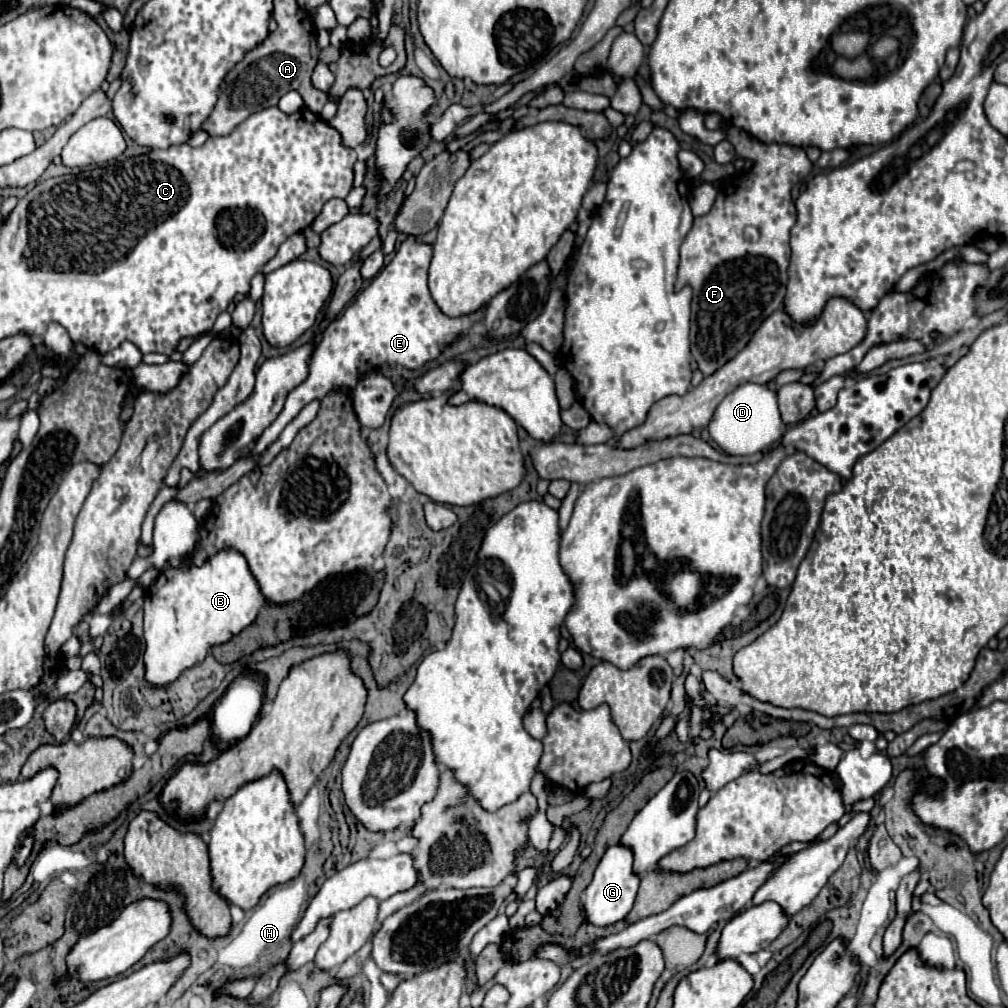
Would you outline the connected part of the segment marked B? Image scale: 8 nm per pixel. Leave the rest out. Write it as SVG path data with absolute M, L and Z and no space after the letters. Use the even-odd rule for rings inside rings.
M220 550L200 568L182 566L180 570L162 570L146 590L144 604L146 684L164 688L176 682L186 670L204 662L214 646L232 640L248 628L262 604L264 598L258 582L252 578L244 556L236 550Z

